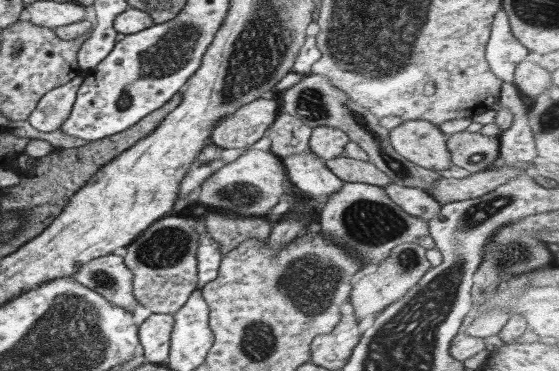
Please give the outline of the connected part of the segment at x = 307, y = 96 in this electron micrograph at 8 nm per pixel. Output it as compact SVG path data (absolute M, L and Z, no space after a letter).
M310 73L300 83L284 90L282 92L282 111L293 115L312 129L328 126L345 131L349 135L349 139L356 142L369 155L370 161L391 179L391 183L424 190L432 188L435 181L447 176L438 170L426 169L403 158L393 148L389 140L390 130L379 124L379 117L348 99L348 95L344 91L340 91L323 74Z

